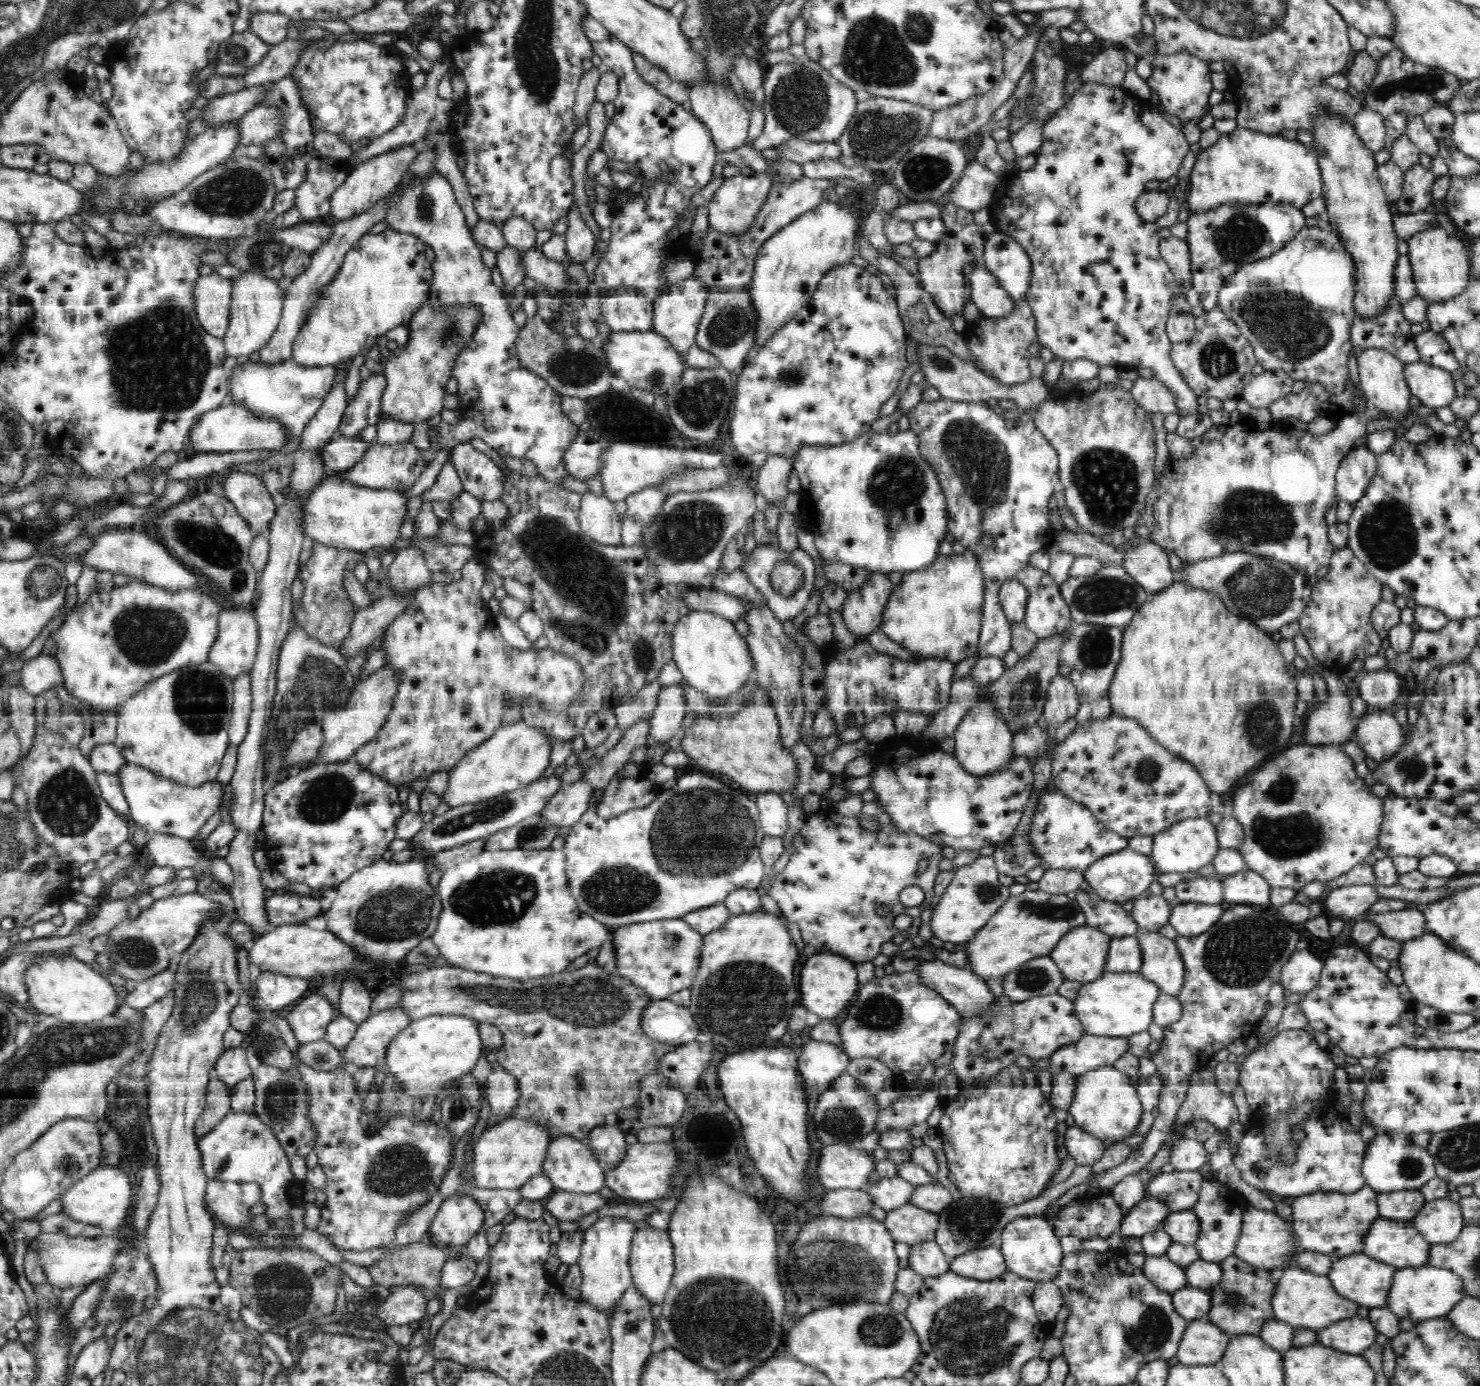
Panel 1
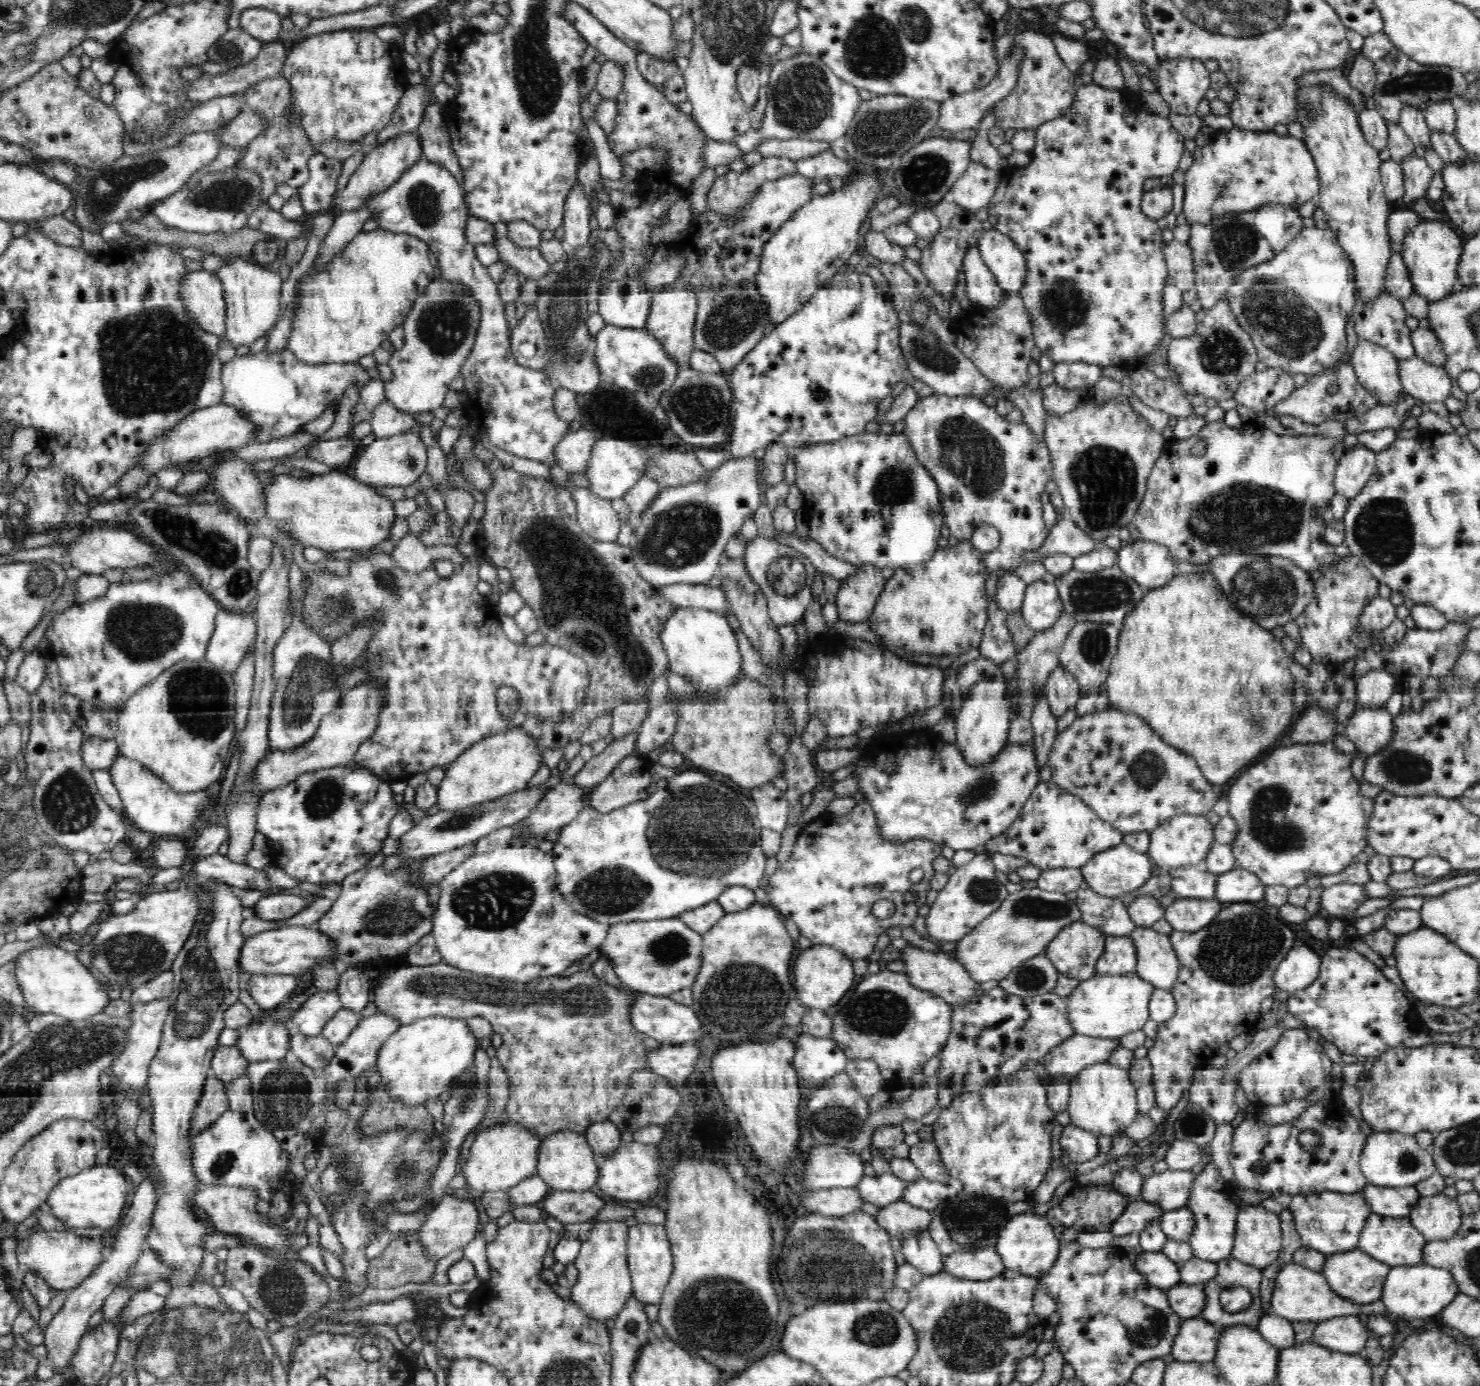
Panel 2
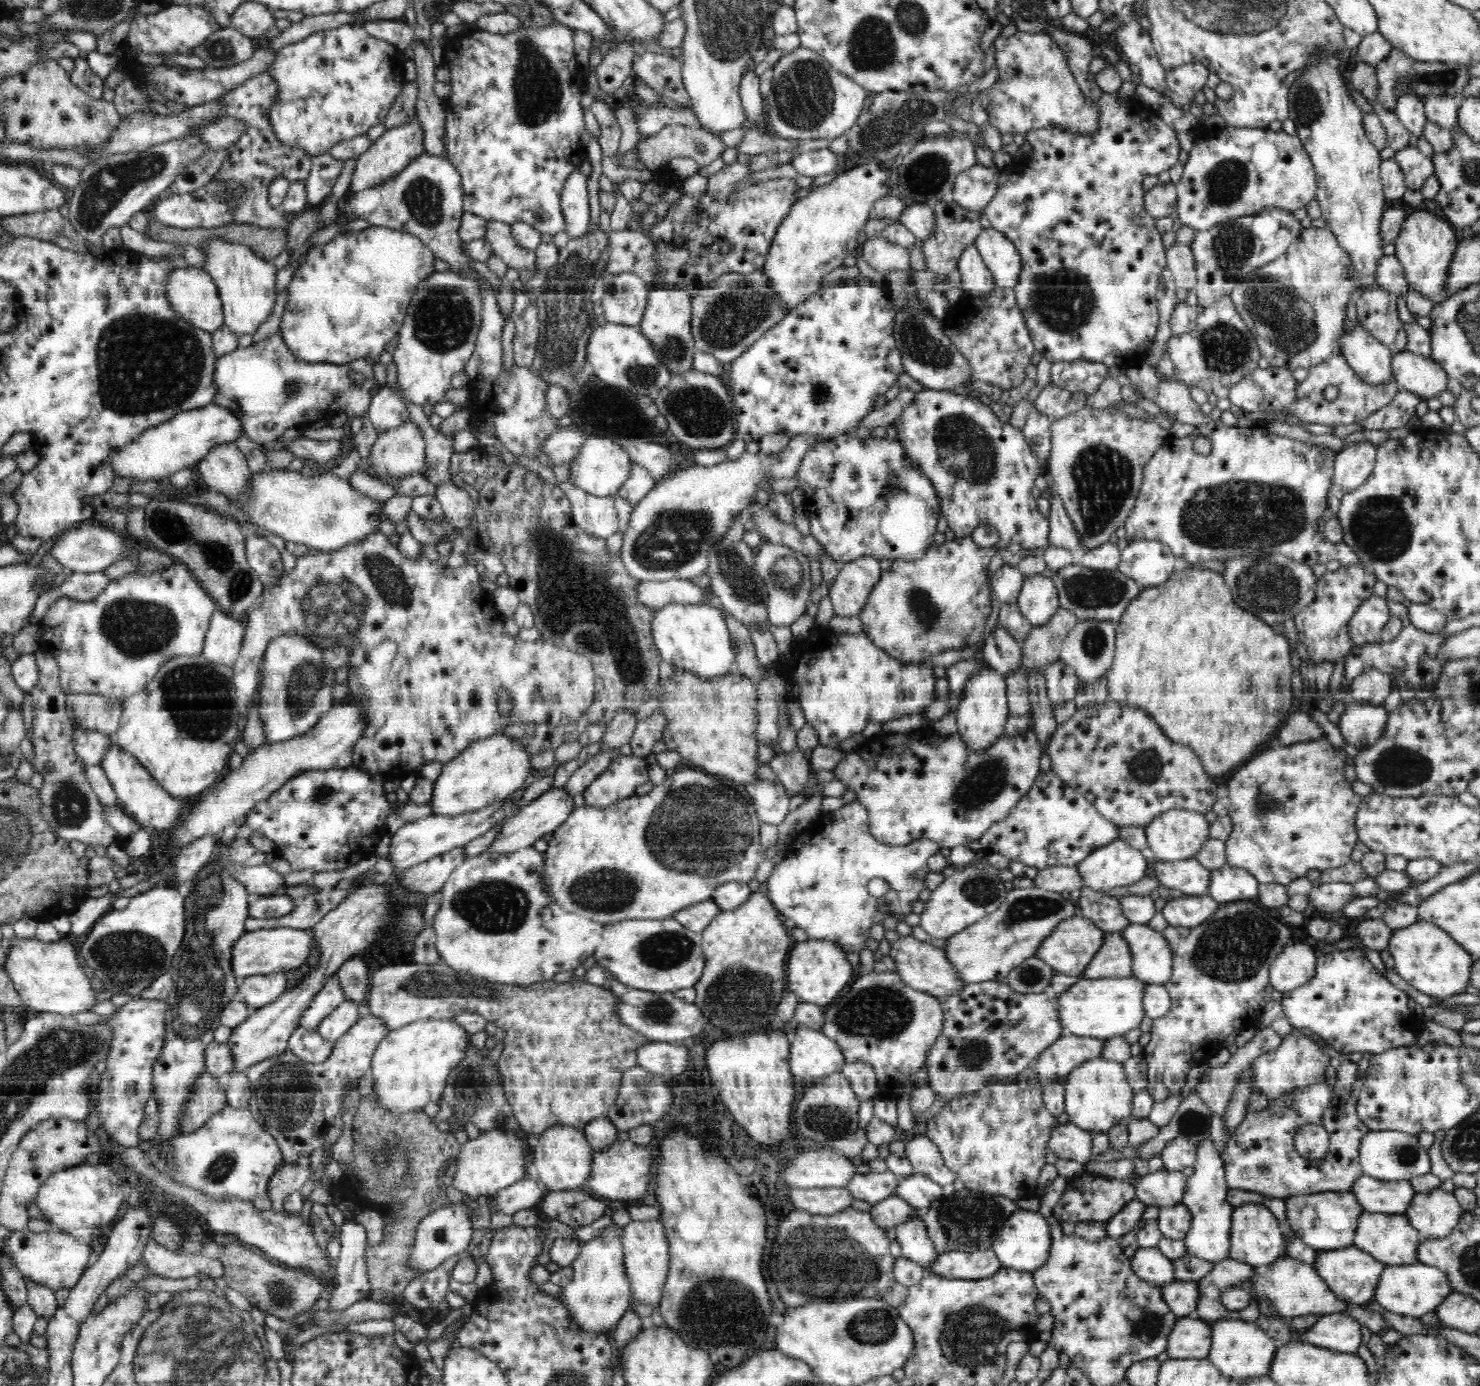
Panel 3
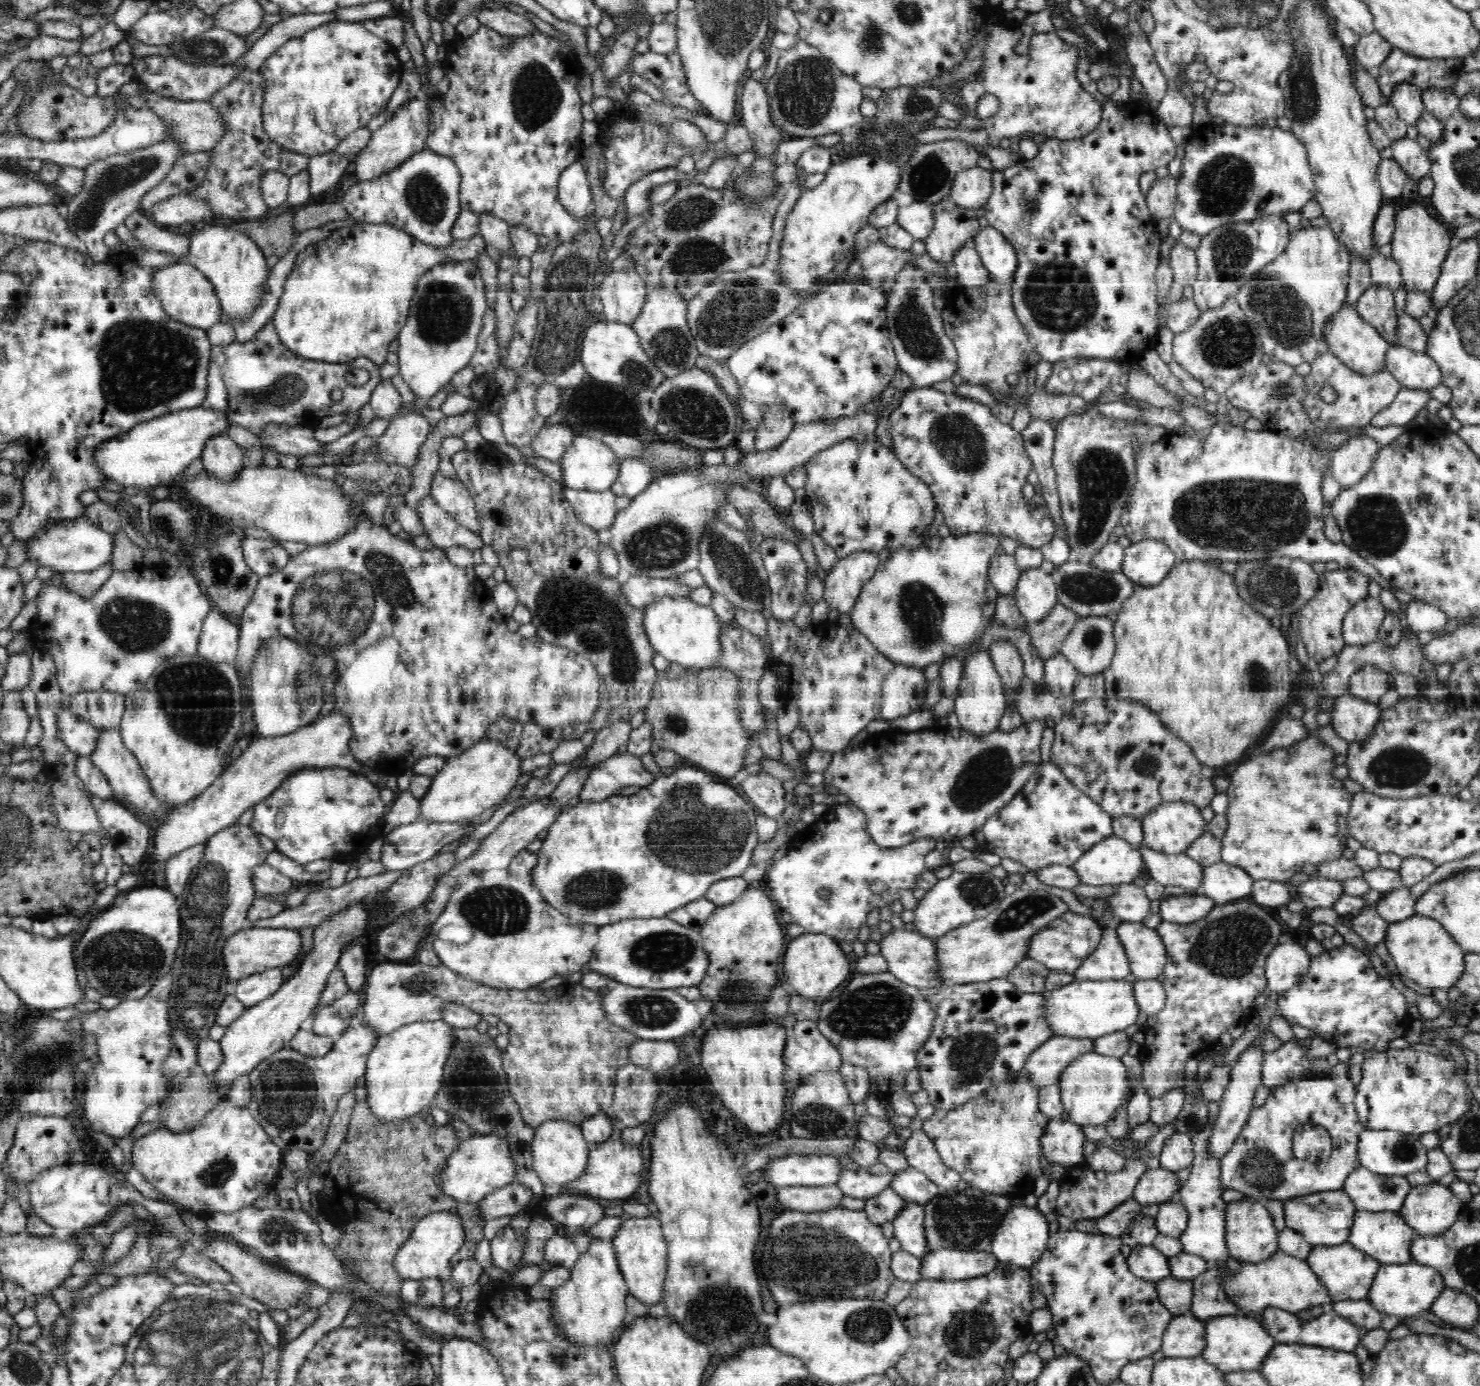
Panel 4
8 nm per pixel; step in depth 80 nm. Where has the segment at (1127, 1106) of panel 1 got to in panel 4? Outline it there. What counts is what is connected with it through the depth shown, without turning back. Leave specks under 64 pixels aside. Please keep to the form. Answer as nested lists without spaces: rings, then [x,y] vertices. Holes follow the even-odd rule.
[[[1095,1050],[1085,1052],[1075,1058],[1060,1075],[1059,1087],[1061,1090],[1063,1110],[1068,1112],[1069,1120],[1080,1126],[1098,1126],[1098,1124],[1106,1124],[1110,1118],[1116,1114],[1116,1110],[1122,1106],[1122,1103],[1128,1103],[1127,1090],[1130,1088],[1128,1075],[1124,1063],[1116,1057],[1109,1057],[1098,1054]]]

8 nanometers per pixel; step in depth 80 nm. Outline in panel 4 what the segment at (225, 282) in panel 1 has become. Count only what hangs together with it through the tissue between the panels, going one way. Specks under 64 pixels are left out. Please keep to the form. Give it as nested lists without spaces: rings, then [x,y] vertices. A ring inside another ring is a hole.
[[[181,262],[163,268],[164,272],[156,276],[156,288],[160,288],[160,296],[164,296],[164,308],[168,308],[168,316],[190,327],[204,330],[220,322],[223,310],[220,300],[216,297],[214,286],[207,276],[199,272],[196,267]]]

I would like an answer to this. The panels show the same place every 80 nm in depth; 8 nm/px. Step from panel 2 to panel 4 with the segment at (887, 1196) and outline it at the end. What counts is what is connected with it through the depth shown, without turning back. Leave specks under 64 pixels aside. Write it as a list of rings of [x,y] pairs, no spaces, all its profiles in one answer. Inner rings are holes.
[[[849,1166],[839,1174],[836,1186],[842,1189],[846,1197],[863,1201],[882,1194],[884,1188],[890,1188],[893,1173],[872,1174],[867,1169],[852,1170]]]

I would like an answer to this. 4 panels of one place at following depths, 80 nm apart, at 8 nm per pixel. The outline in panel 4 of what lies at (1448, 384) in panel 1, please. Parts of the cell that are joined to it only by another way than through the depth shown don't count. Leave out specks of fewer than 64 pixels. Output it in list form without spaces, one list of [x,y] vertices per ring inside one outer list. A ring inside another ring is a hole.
[[[1389,345],[1387,354],[1387,371],[1394,375],[1403,387],[1428,391],[1442,382],[1442,371],[1428,354],[1412,351],[1400,345]]]

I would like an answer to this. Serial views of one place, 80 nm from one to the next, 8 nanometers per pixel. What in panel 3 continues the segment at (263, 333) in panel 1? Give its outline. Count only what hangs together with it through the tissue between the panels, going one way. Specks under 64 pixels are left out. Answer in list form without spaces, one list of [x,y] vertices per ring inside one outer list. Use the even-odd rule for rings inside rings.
[[[212,238],[200,250],[206,255],[206,264],[201,270],[208,273],[216,282],[223,305],[225,323],[236,336],[254,333],[272,314],[276,304],[277,268],[273,263],[256,257],[256,254],[246,246],[225,242],[222,238]]]

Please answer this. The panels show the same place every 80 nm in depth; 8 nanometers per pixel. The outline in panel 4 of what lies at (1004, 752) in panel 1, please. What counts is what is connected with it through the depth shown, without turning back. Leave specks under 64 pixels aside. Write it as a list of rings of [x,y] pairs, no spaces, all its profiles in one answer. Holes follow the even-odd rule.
[[[988,649],[974,651],[963,661],[965,669],[955,697],[954,713],[958,716],[963,730],[973,734],[976,739],[983,739],[990,732],[1001,728],[1001,720],[1009,708],[1009,702],[1003,688],[1003,680],[989,658]]]

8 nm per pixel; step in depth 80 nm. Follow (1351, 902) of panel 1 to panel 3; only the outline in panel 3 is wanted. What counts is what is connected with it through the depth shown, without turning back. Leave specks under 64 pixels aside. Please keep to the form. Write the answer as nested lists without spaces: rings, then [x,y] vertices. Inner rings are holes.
[[[1335,882],[1320,883],[1319,886],[1313,886],[1308,893],[1308,904],[1310,911],[1319,910],[1328,912],[1334,916],[1340,915],[1341,908],[1351,898],[1358,897],[1352,889],[1352,884]]]

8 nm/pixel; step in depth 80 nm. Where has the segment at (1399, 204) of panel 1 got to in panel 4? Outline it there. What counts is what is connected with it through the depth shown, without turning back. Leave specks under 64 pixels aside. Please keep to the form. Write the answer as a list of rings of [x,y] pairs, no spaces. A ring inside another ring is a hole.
[[[1397,138],[1391,143],[1393,159],[1408,173],[1408,178],[1419,182],[1431,171],[1429,154],[1418,145],[1416,139]]]

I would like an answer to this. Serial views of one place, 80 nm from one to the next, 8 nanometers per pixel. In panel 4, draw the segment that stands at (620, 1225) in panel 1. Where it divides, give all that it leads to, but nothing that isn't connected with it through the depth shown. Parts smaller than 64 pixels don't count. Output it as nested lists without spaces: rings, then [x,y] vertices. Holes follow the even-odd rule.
[[[612,1238],[595,1239],[586,1252],[571,1268],[571,1275],[562,1286],[553,1290],[549,1299],[556,1305],[563,1320],[563,1332],[568,1339],[579,1344],[615,1343],[622,1334],[627,1315],[629,1288],[619,1269],[619,1256],[616,1254]]]

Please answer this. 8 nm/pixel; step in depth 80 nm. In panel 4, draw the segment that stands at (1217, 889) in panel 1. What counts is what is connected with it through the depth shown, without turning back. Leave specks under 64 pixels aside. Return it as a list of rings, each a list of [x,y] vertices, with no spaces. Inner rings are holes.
[[[1143,843],[1138,850],[1143,857],[1144,872],[1158,884],[1181,886],[1188,891],[1198,890],[1202,886],[1203,866],[1196,860],[1187,855],[1161,855]]]

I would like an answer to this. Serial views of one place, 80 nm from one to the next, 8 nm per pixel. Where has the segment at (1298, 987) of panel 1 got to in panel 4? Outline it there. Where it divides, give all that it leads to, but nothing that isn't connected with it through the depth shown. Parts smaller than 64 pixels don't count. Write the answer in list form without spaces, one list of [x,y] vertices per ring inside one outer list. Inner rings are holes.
[[[1294,942],[1274,947],[1266,959],[1268,988],[1278,994],[1294,988],[1310,970],[1311,958],[1306,949]]]

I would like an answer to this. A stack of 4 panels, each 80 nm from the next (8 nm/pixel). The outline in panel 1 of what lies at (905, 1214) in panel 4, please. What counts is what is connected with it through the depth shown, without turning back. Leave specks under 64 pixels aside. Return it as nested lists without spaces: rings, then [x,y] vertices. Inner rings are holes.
[[[934,1240],[910,1246],[908,1261],[909,1266],[924,1278],[946,1274],[950,1271],[950,1264],[952,1264]]]

